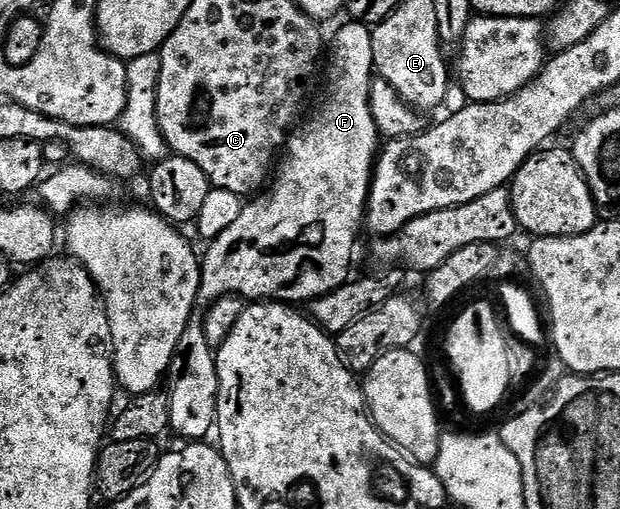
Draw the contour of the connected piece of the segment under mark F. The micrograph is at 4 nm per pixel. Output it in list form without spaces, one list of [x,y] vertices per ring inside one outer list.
[[[348,20],[346,24],[336,31],[335,42],[332,45],[330,42],[329,45],[331,66],[328,69],[326,66],[325,69],[328,97],[324,99],[323,106],[312,115],[311,121],[304,120],[287,138],[285,152],[277,165],[277,176],[270,182],[269,188],[254,199],[248,200],[238,218],[216,238],[211,239],[206,246],[207,254],[202,254],[203,274],[195,300],[196,309],[191,313],[185,327],[185,335],[181,335],[181,340],[177,342],[177,351],[173,355],[169,370],[170,432],[179,437],[187,437],[183,439],[188,442],[198,442],[206,438],[203,436],[210,429],[212,432],[216,428],[219,380],[217,367],[212,360],[213,349],[208,345],[203,330],[204,311],[217,303],[217,299],[232,295],[250,299],[255,303],[310,303],[315,298],[341,288],[349,281],[347,272],[351,269],[351,256],[355,253],[355,236],[359,233],[359,225],[361,229],[365,221],[371,176],[375,173],[377,154],[381,149],[381,134],[369,107],[371,83],[375,73],[371,29],[361,21]]]

